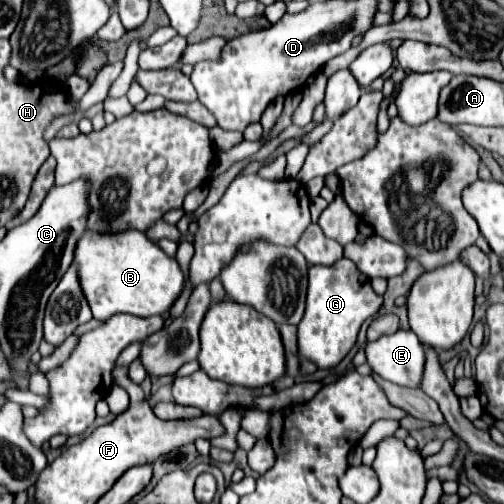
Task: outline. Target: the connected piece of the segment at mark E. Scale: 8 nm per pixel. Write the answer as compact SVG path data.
M397 330L395 334L381 336L375 342L367 342L367 364L383 378L399 386L407 388L419 388L423 370L425 370L425 346L421 344L419 336L413 330Z

